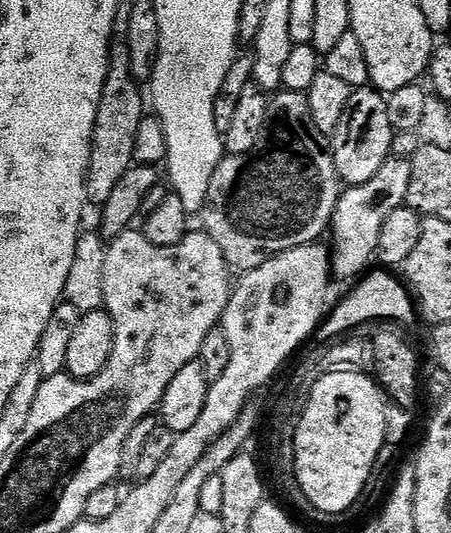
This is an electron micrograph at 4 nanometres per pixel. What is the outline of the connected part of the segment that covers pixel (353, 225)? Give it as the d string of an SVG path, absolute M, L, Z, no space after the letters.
M392 156L382 165L380 172L376 172L376 176L368 180L368 184L343 189L334 209L332 223L334 246L332 245L330 264L337 277L339 274L342 278L357 279L367 269L365 266L370 261L372 263L375 261L380 228L384 228L384 220L388 220L388 216L392 216L392 212L396 212L396 208L400 208L405 203L411 180L410 159Z

